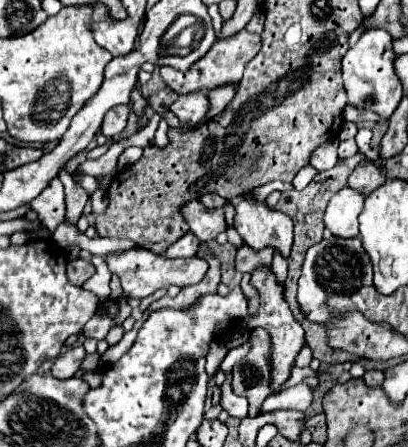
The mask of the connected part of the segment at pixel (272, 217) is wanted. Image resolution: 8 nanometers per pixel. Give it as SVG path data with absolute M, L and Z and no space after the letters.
M245 194L235 202L235 228L255 252L261 248L273 248L283 258L289 258L293 244L293 220L277 210L265 206L265 202L255 202L251 194Z

